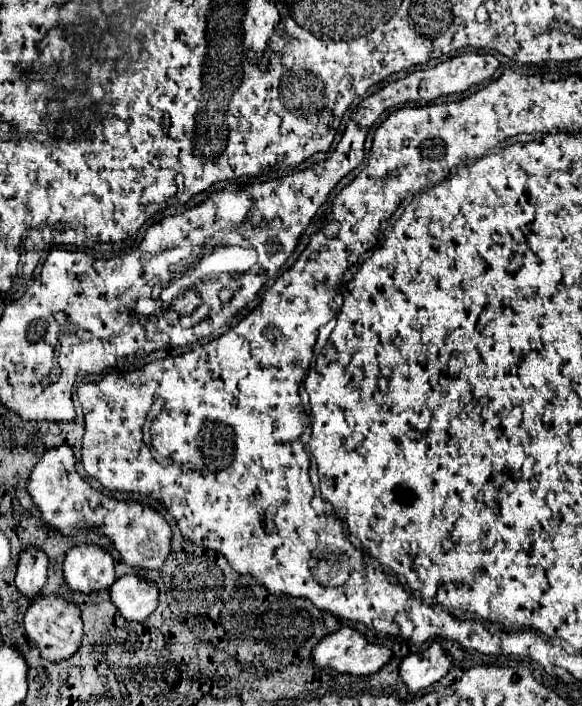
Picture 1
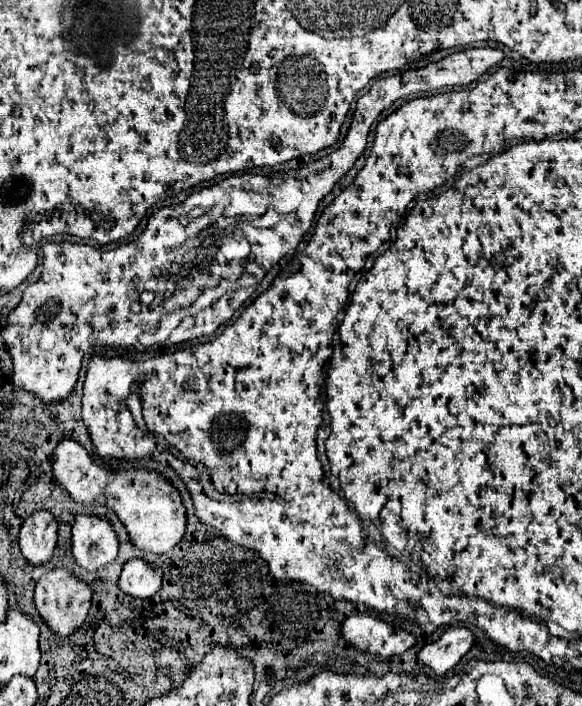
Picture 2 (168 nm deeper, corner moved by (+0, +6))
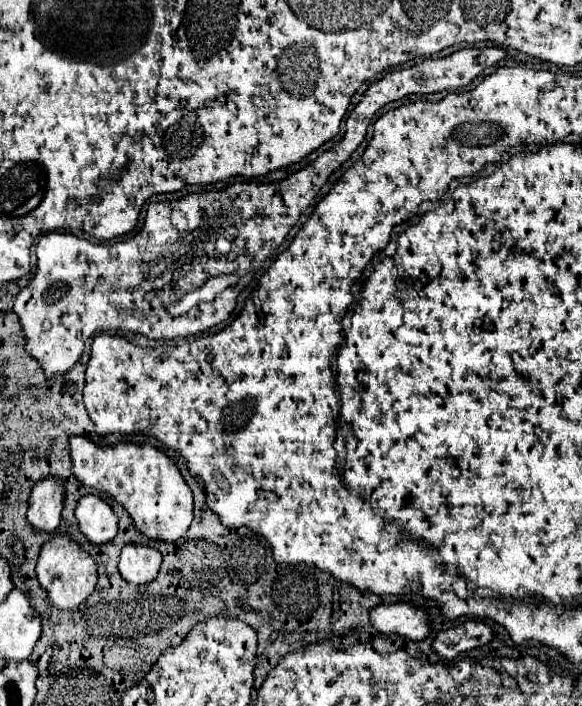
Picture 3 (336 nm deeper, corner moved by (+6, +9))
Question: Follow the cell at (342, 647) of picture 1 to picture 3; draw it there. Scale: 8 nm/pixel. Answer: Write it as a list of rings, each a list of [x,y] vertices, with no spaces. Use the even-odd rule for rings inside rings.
[[[410,603],[378,605],[370,611],[370,621],[376,631],[382,631],[386,635],[396,633],[410,641],[420,641],[432,633],[428,611]]]

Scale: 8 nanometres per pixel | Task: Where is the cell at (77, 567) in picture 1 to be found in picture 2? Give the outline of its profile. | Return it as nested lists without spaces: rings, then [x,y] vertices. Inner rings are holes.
[[[80,514],[72,526],[72,554],[88,572],[98,572],[116,560],[118,538],[106,518]]]

